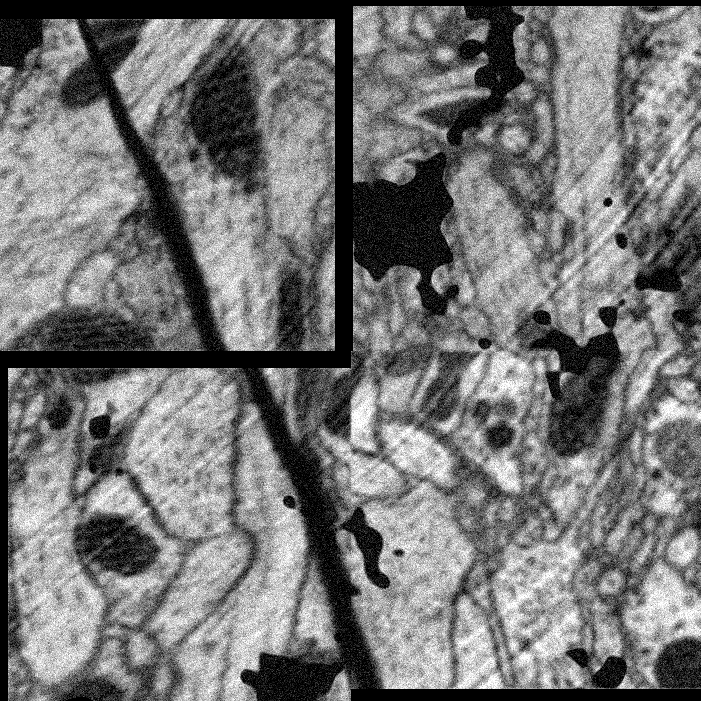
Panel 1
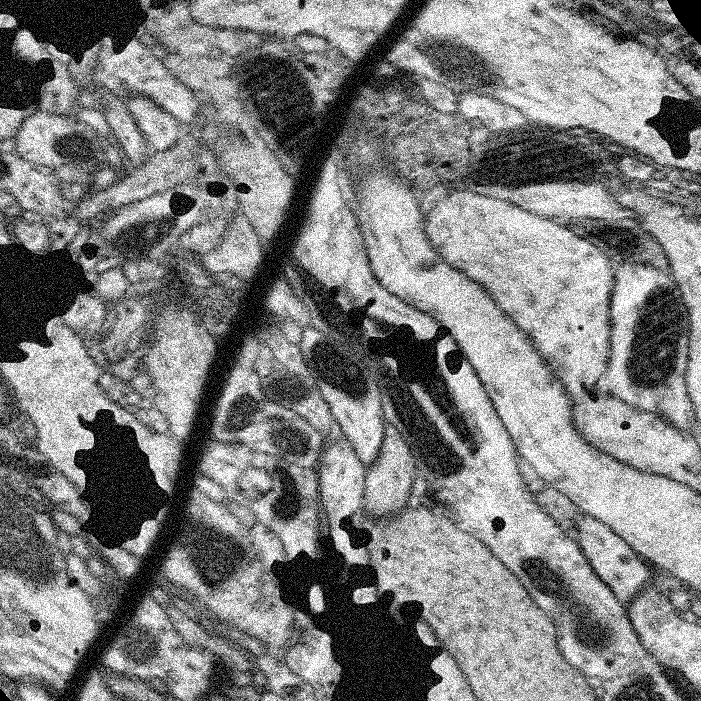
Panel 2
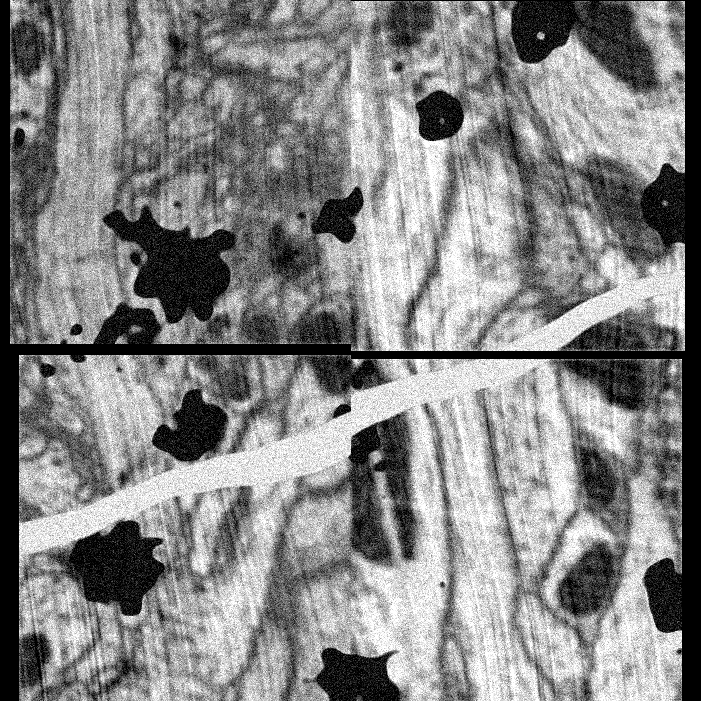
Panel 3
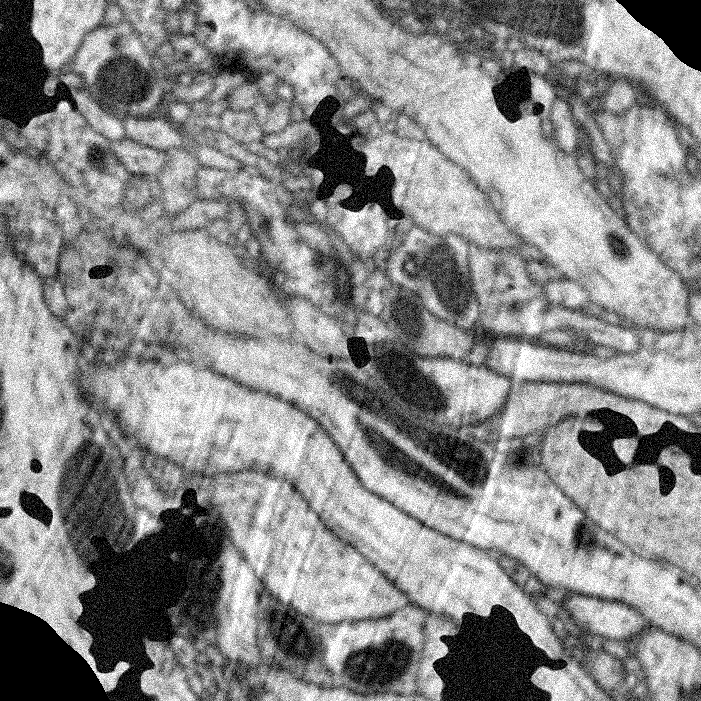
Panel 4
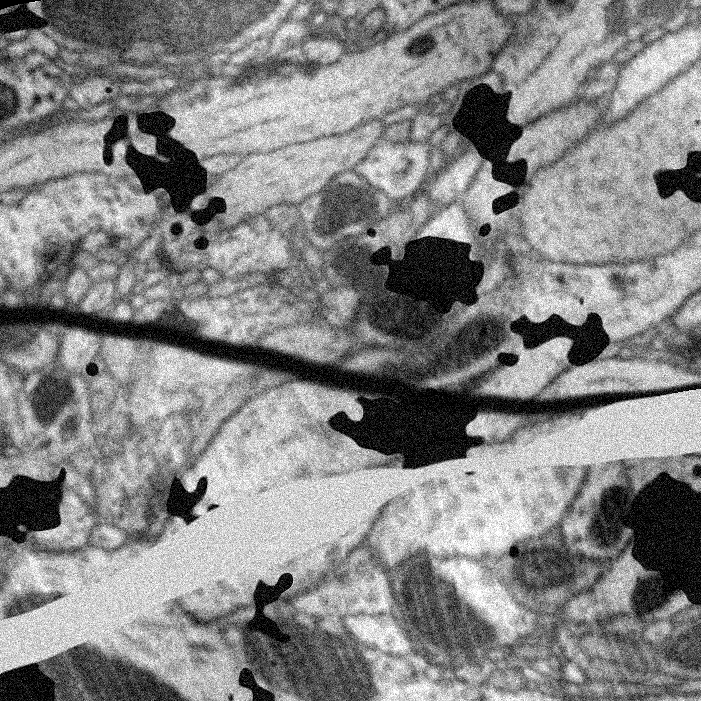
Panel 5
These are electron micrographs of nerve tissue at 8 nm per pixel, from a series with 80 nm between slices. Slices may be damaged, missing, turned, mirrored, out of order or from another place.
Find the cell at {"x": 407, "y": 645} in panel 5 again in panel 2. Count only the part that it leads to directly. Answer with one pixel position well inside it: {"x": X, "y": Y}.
{"x": 491, "y": 111}

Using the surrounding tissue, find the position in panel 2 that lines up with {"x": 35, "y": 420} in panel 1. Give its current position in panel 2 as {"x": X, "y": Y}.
{"x": 646, "y": 177}

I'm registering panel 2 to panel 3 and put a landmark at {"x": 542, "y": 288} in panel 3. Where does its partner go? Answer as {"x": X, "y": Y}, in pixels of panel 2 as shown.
{"x": 440, "y": 167}

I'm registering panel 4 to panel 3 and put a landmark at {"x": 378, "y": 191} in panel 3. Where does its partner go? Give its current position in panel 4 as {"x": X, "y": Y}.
{"x": 232, "y": 325}

